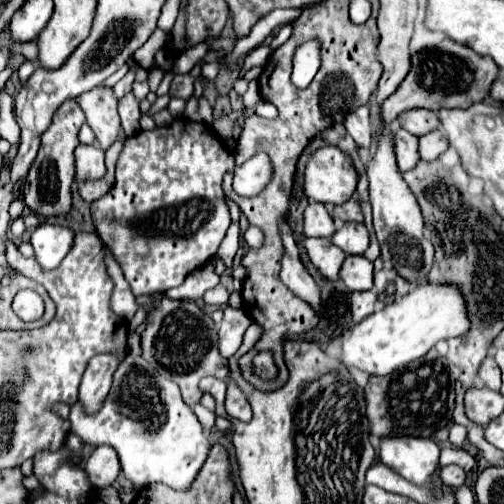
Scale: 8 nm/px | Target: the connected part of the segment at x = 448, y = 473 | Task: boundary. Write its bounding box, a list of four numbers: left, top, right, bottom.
[441,465,467,489]

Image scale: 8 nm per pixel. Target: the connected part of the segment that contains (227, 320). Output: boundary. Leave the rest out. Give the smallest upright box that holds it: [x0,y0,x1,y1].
[219,309,251,357]

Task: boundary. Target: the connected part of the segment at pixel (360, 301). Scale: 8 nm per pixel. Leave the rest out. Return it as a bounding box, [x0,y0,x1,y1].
[351,291,377,323]

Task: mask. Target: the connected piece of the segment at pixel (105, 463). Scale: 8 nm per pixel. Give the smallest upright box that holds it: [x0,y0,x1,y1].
[85,445,121,489]

